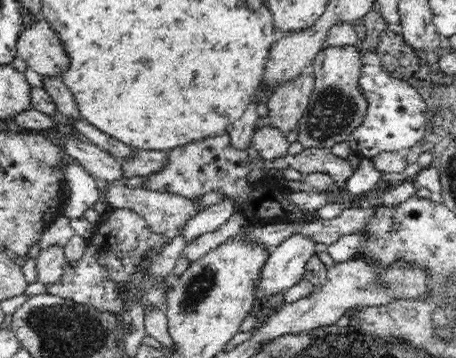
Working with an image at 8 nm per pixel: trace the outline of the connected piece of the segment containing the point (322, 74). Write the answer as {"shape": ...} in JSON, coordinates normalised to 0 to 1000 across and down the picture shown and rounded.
{"shape":[[[741,126],[711,134],[682,179],[689,254],[678,296],[660,324],[654,394],[667,413],[728,413],[737,399],[761,397],[772,366],[796,341],[809,299],[807,271],[789,226],[796,196],[787,126]]]}

